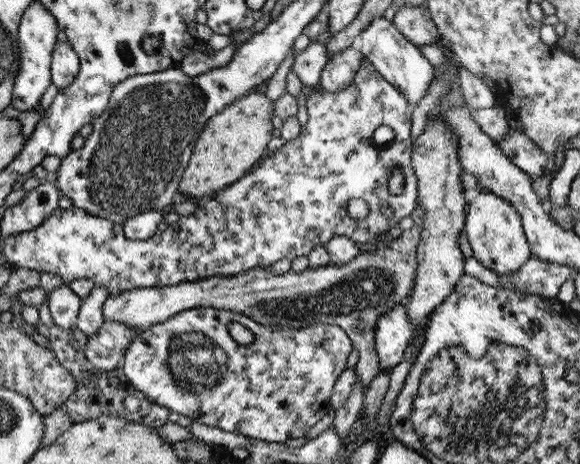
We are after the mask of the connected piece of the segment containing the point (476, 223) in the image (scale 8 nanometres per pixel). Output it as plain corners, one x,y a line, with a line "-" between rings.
481,190
475,199
469,201
464,230
471,244
474,258
481,265
493,270
497,277
517,272
529,258
532,258
530,246
523,231
521,214
509,200
493,192

